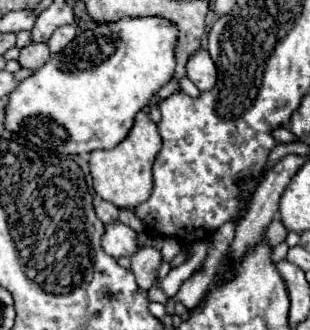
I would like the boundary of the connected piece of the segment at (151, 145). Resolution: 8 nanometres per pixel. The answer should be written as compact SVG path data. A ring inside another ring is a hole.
M140 111L140 115L136 115L136 123L132 131L122 143L118 143L110 151L90 153L90 173L92 173L94 191L102 199L116 203L116 207L134 211L138 205L142 205L152 195L152 189L154 189L152 165L160 149L162 149L162 137L158 133L156 123L150 119L146 111Z

